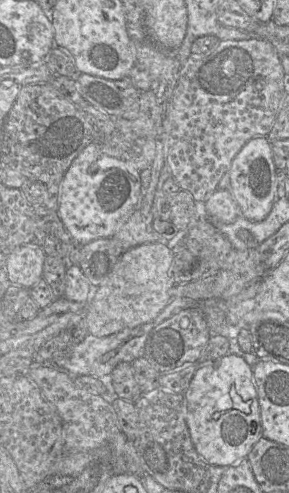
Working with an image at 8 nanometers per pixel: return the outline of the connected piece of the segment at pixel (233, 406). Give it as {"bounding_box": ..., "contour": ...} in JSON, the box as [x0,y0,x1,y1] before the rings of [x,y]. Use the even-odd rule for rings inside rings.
{"bounding_box":[184,354,262,467],"contour":[[[234,354],[205,362],[197,367],[184,397],[189,434],[204,461],[210,466],[231,467],[245,460],[262,437],[253,368]]]}

